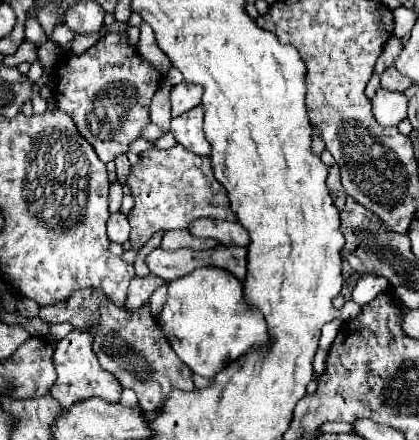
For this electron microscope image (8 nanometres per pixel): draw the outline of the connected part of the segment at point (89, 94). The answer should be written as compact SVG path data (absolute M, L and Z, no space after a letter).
M107 33L99 43L89 47L83 55L65 55L57 63L57 75L59 85L55 91L55 99L59 103L61 111L67 111L79 133L93 145L99 159L103 163L109 163L119 153L127 153L127 147L131 141L135 141L141 133L141 129L149 123L149 103L163 79L161 71L151 65L147 59L143 59L137 51L137 47L129 45L127 33Z

